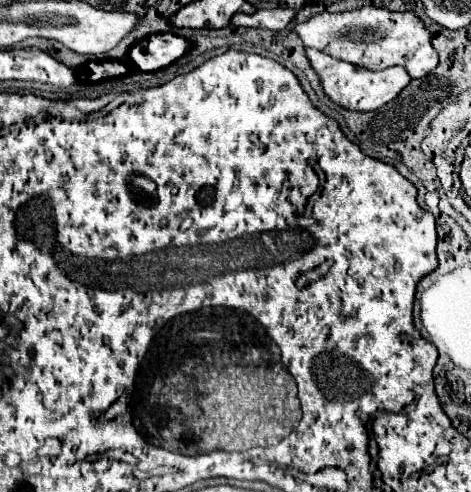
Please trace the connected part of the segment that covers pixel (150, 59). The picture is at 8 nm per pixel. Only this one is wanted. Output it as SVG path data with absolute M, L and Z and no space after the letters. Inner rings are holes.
M156 33L132 47L130 61L142 71L158 71L188 55L192 47L192 41L174 33Z

